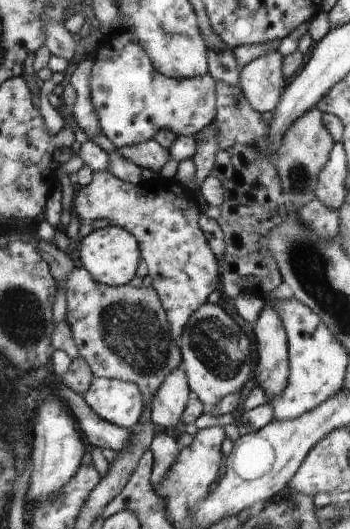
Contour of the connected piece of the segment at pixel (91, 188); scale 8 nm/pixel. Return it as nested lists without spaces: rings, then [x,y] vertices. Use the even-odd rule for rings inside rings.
[[[95,171],[88,185],[77,186],[72,208],[82,223],[108,219],[111,225],[129,230],[140,242],[142,259],[152,277],[152,287],[160,295],[169,318],[170,337],[177,341],[190,316],[209,303],[222,285],[221,261],[214,253],[210,233],[202,229],[207,204],[198,191],[182,187],[173,178],[159,175],[138,185],[118,179],[112,172]]]

